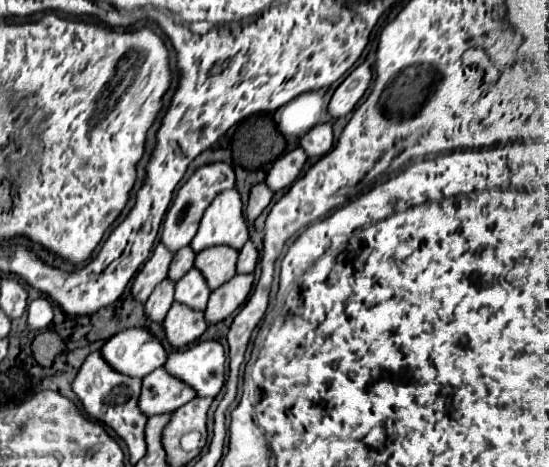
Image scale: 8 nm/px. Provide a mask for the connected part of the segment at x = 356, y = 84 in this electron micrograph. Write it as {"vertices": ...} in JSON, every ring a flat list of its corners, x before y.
{"vertices":[[367,60,355,66,355,70,349,72,349,76,341,82,341,86,335,90,331,98,331,104,329,104,331,116,339,118,349,114,357,106,357,102,363,98,371,82,373,82,373,64]]}

